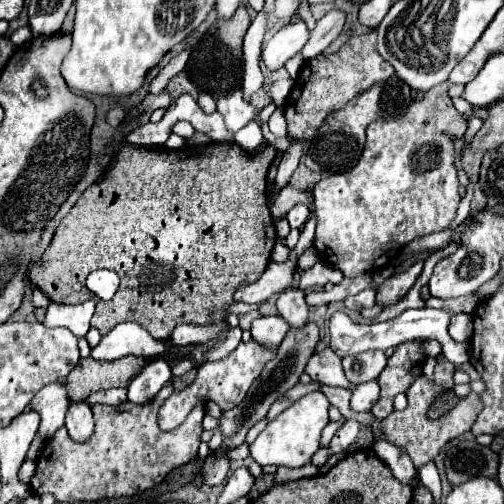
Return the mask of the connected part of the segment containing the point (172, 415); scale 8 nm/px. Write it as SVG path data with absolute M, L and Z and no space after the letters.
M250 339L248 343L242 341L226 359L222 359L218 363L202 363L196 369L196 379L184 391L174 393L166 399L166 403L164 403L164 407L160 409L160 415L158 415L160 429L174 431L186 419L186 415L192 411L192 407L196 407L200 403L214 401L222 411L228 411L228 409L240 405L244 395L248 393L250 385L254 383L254 379L260 377L260 371L264 369L264 365L268 361L272 361L274 357L276 357L276 349L260 347L260 343Z

